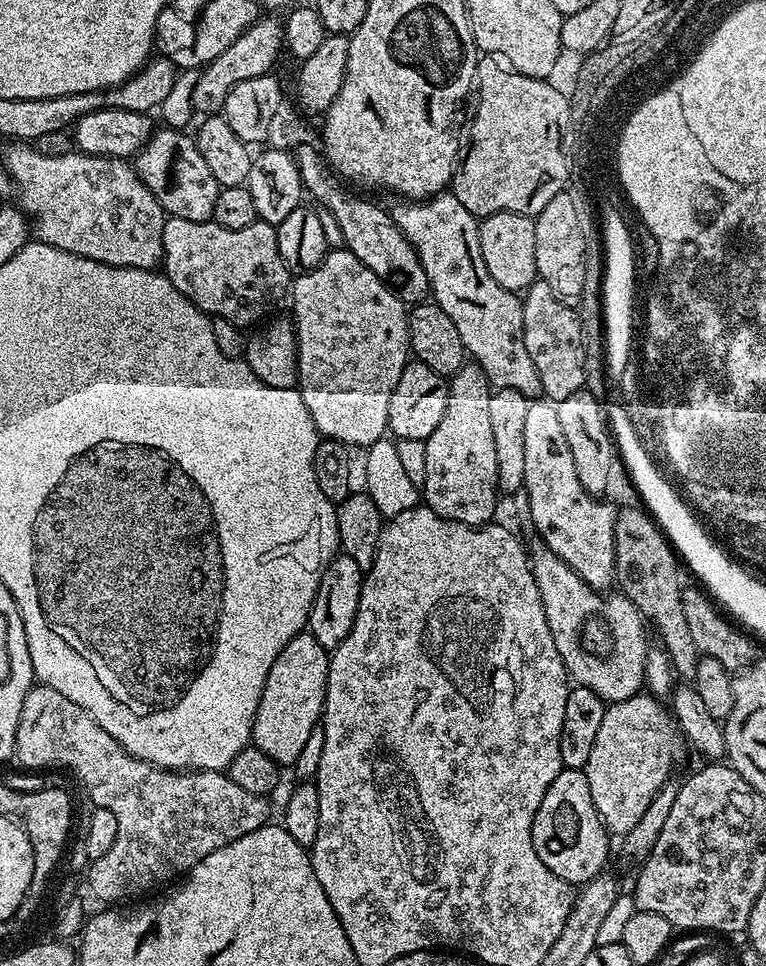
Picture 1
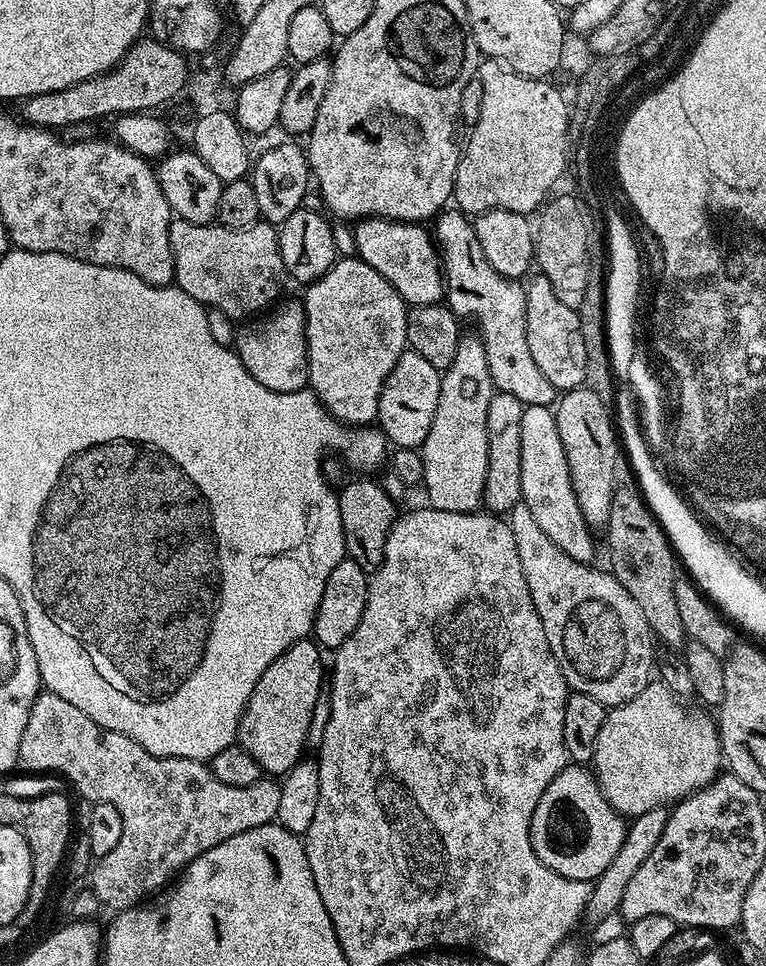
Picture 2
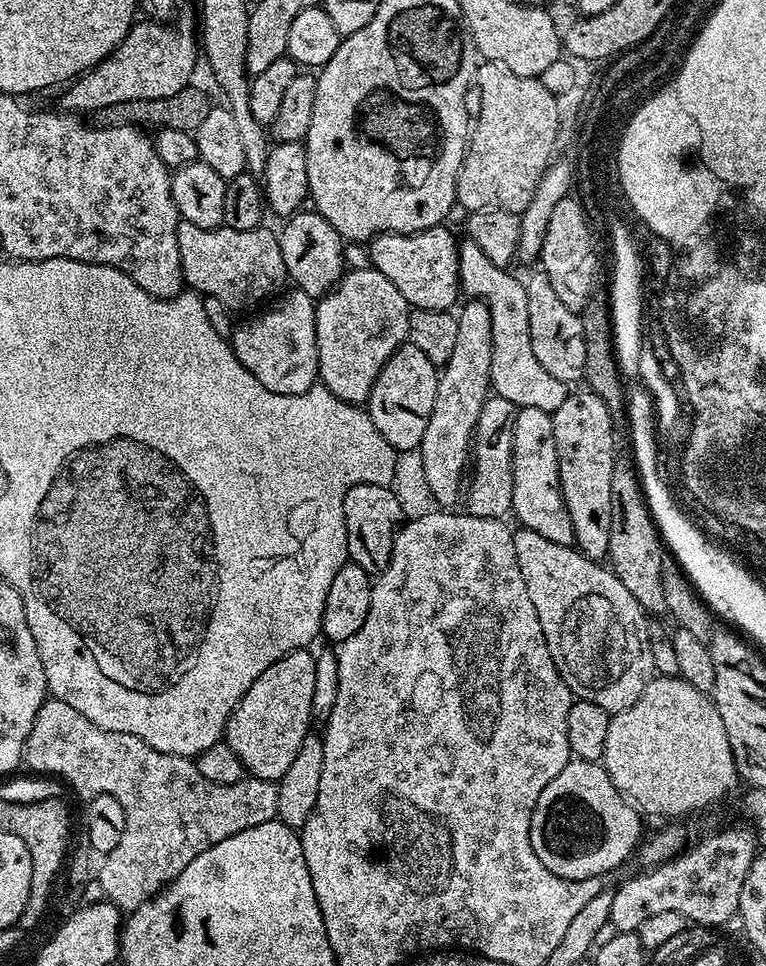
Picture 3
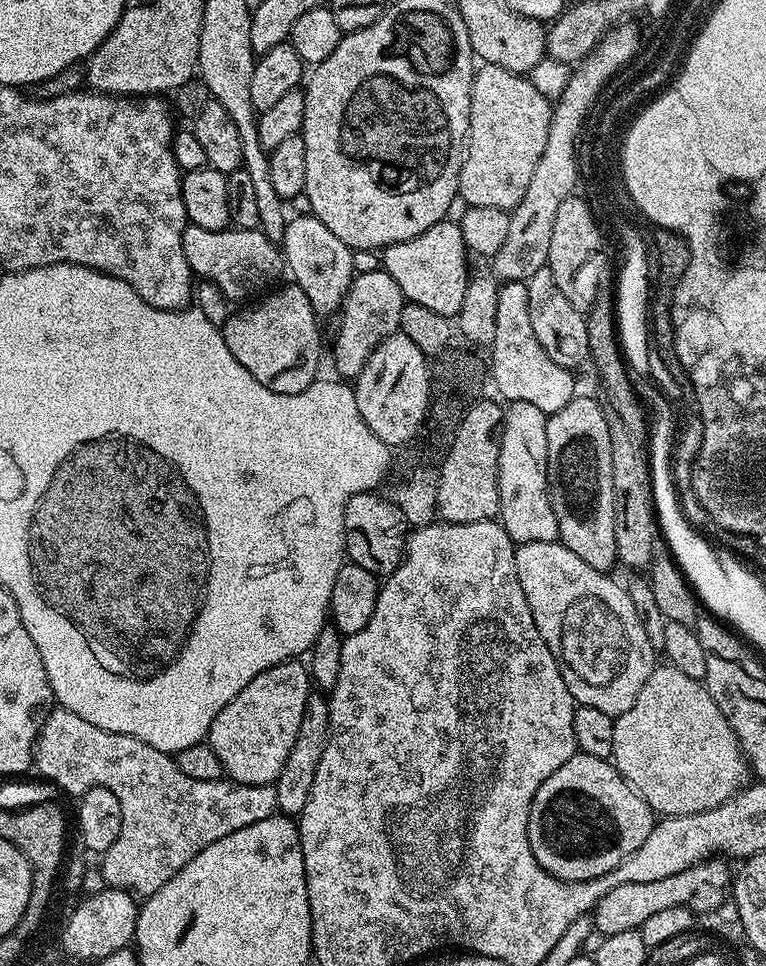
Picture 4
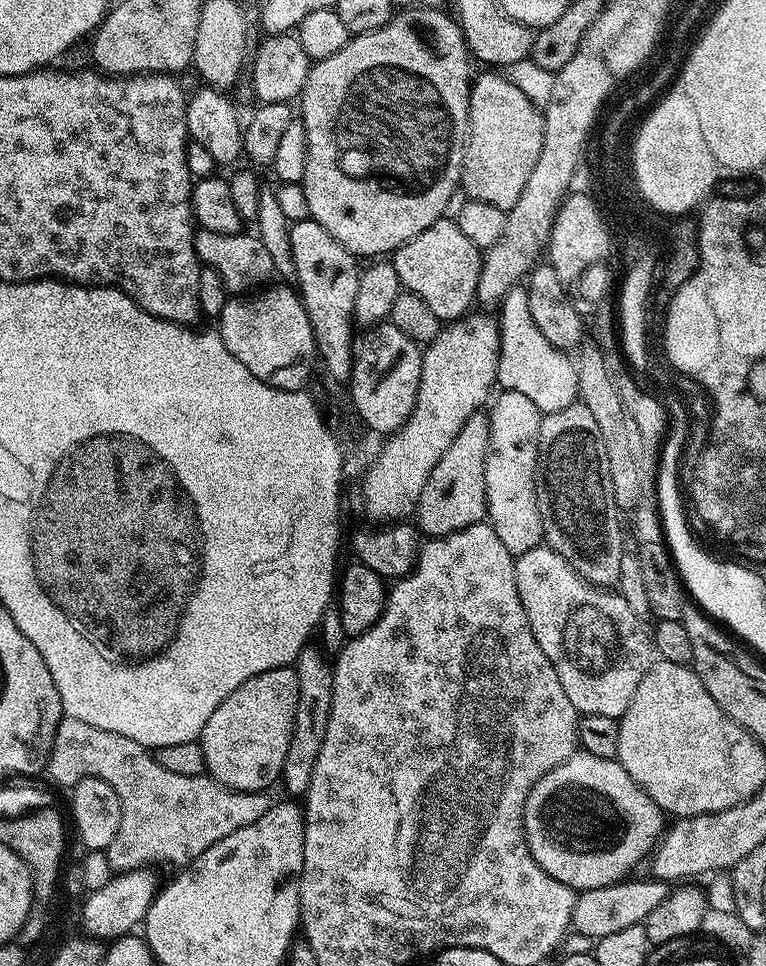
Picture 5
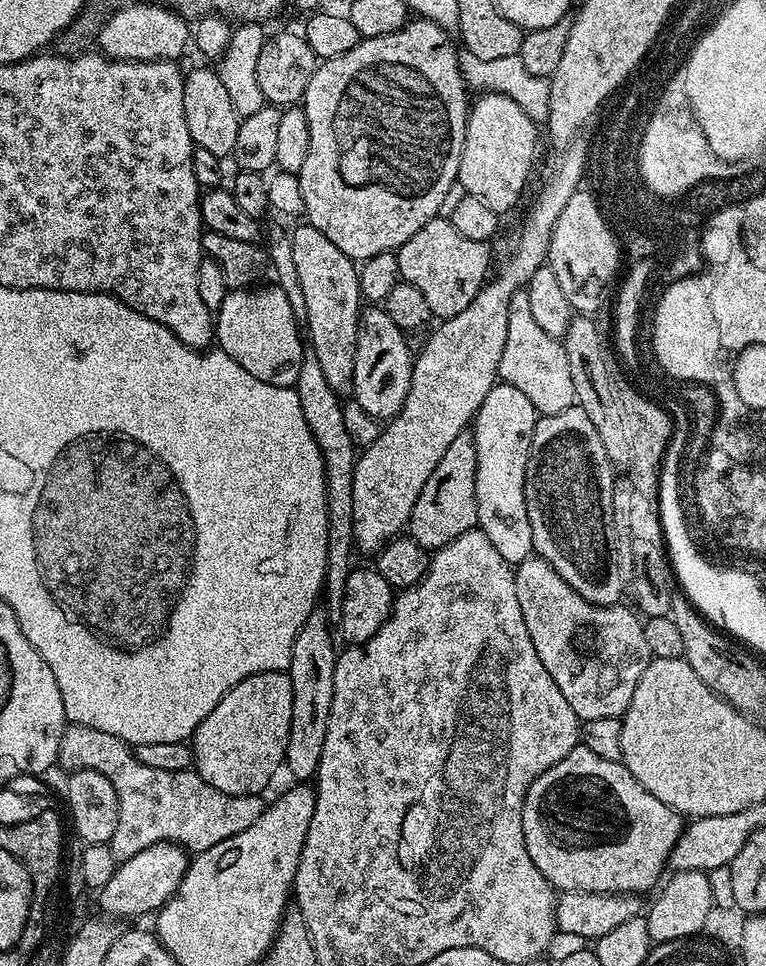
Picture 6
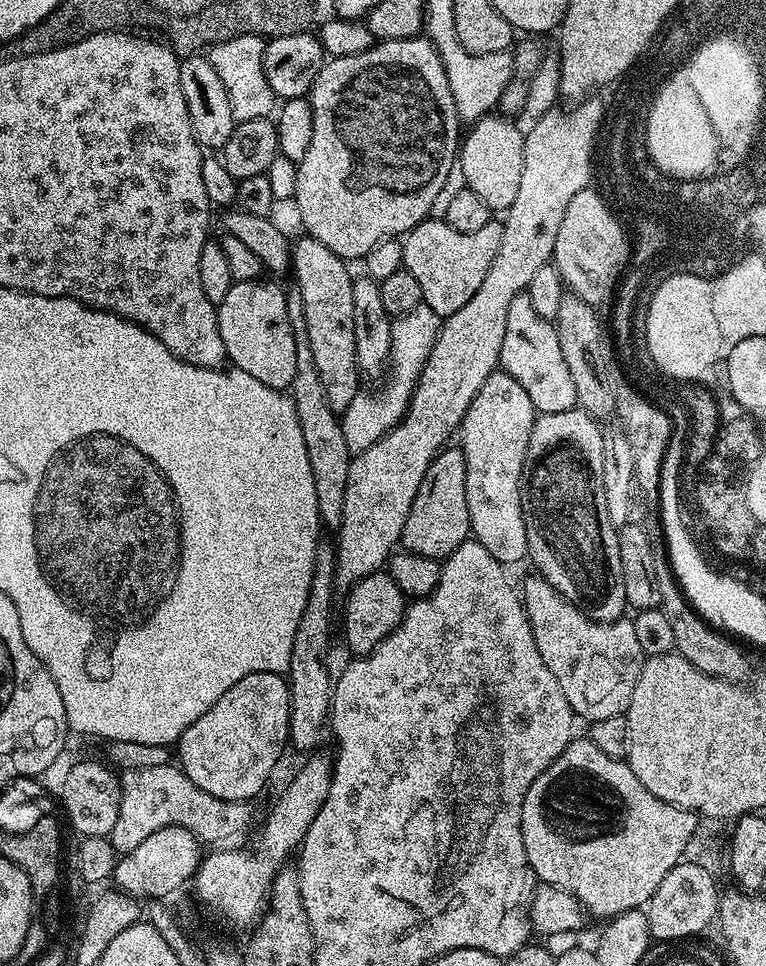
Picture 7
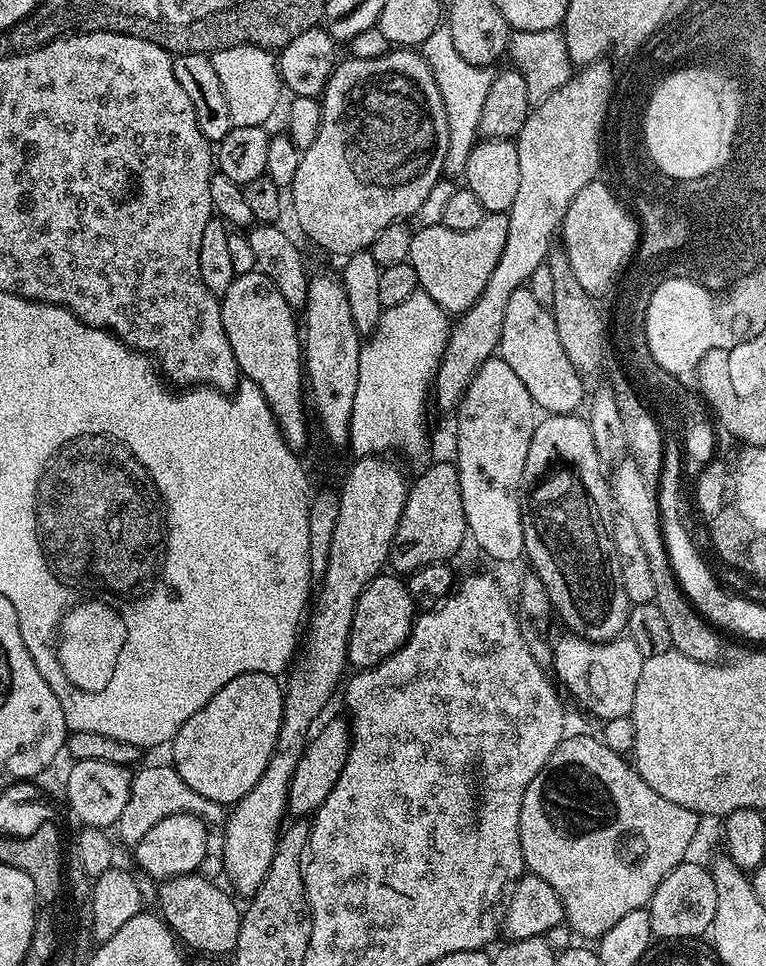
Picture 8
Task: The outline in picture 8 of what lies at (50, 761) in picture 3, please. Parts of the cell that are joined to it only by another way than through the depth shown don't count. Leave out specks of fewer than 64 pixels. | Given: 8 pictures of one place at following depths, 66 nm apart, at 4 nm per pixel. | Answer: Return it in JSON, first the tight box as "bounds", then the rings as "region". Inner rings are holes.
{"bounds":[118,764,226,846],"region":[[[152,764],[149,768],[138,771],[132,777],[132,793],[126,802],[126,810],[122,810],[122,818],[118,831],[128,846],[136,845],[143,836],[162,822],[162,818],[170,818],[170,814],[194,814],[209,826],[223,825],[226,820],[225,805],[214,802],[210,798],[202,798],[176,772],[176,769],[164,764]]]}

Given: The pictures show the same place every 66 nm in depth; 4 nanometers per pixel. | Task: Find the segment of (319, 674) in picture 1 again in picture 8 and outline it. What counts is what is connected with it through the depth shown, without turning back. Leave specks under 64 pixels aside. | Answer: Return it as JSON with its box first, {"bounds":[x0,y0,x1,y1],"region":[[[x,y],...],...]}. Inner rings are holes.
{"bounds":[170,672,284,806],"region":[[[247,672],[238,674],[238,678],[230,678],[194,718],[190,718],[178,730],[178,734],[170,742],[172,748],[171,767],[202,798],[210,798],[214,802],[225,806],[231,806],[241,800],[250,790],[254,790],[254,782],[262,778],[270,758],[276,752],[278,734],[282,726],[282,714],[284,713],[284,688],[281,681],[275,676],[265,672]]]}

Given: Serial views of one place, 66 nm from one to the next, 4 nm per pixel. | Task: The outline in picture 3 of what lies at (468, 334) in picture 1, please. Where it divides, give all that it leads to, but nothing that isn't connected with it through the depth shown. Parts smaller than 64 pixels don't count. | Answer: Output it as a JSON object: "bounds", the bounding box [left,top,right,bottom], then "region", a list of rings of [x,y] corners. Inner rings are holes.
{"bounds":[459,239,570,414],"region":[[[461,239],[459,245],[461,261],[478,261],[472,268],[471,295],[488,305],[492,319],[491,391],[515,404],[517,409],[533,408],[549,414],[556,412],[558,406],[566,402],[570,388],[538,363],[534,346],[530,346],[530,313],[526,306],[524,280],[511,276],[508,268],[499,268],[494,266],[494,262],[485,260],[482,250],[473,240]]]}

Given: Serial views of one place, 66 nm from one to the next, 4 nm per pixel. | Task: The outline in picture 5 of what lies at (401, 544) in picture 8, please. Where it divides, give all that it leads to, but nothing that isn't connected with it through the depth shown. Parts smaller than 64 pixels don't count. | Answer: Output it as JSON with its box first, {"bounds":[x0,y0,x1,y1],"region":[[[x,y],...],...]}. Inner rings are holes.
{"bounds":[414,411,488,538],"region":[[[483,411],[475,412],[458,430],[454,442],[438,466],[430,470],[426,486],[422,486],[420,500],[414,509],[414,520],[425,537],[435,538],[481,523],[487,517],[486,506],[486,450],[488,449],[488,417]]]}

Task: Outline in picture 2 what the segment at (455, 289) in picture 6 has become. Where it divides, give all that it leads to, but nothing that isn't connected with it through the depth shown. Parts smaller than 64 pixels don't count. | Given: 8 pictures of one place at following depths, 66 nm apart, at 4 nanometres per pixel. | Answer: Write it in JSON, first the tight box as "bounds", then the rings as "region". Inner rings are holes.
{"bounds":[355,216,445,304],"region":[[[380,216],[367,217],[355,225],[356,256],[366,262],[386,282],[398,290],[404,303],[439,304],[445,299],[442,253],[433,233],[419,223],[406,224],[403,220],[384,220]]]}

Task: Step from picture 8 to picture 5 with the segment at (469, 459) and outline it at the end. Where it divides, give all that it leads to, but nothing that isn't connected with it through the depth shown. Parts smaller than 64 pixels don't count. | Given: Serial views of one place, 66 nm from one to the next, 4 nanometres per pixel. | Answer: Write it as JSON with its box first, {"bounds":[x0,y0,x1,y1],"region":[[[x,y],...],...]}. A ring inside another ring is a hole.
{"bounds":[486,391,544,557],"region":[[[501,391],[499,395],[491,401],[492,412],[487,413],[486,520],[492,525],[494,534],[498,534],[502,546],[506,546],[506,550],[517,557],[526,550],[541,547],[544,539],[542,518],[538,514],[536,501],[538,430],[542,414],[536,409],[534,402],[530,402],[530,398],[525,398],[523,394]]]}

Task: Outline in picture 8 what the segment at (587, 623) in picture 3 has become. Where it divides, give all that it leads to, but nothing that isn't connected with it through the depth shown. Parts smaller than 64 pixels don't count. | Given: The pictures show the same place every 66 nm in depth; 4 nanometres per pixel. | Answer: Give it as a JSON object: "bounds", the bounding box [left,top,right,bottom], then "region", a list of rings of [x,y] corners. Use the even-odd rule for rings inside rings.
{"bounds":[554,634,644,722],"region":[[[564,634],[554,644],[554,665],[564,684],[580,699],[588,712],[593,712],[600,722],[629,715],[634,706],[634,690],[638,690],[638,674],[642,674],[644,656],[627,638],[607,640],[596,644],[580,636]]]}

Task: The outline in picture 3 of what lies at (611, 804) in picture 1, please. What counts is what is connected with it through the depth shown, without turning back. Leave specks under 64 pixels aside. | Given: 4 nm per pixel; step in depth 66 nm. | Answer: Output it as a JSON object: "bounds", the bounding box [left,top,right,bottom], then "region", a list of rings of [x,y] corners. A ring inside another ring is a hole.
{"bounds":[602,675,738,818],"region":[[[657,675],[642,690],[634,706],[612,716],[602,763],[610,774],[610,782],[614,782],[624,799],[632,801],[641,813],[649,812],[652,816],[680,818],[676,816],[708,808],[738,784],[730,738],[726,738],[726,726],[722,726],[715,702],[709,693],[698,691],[679,676]]]}

